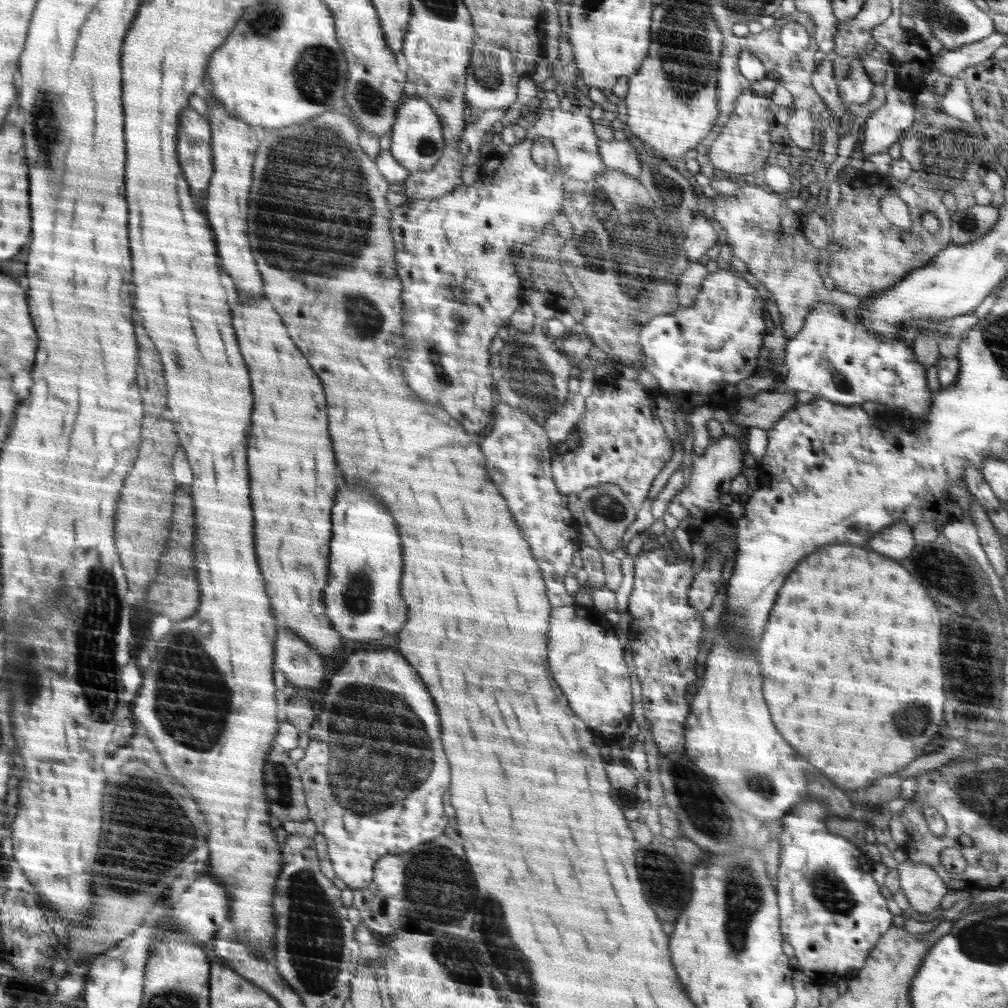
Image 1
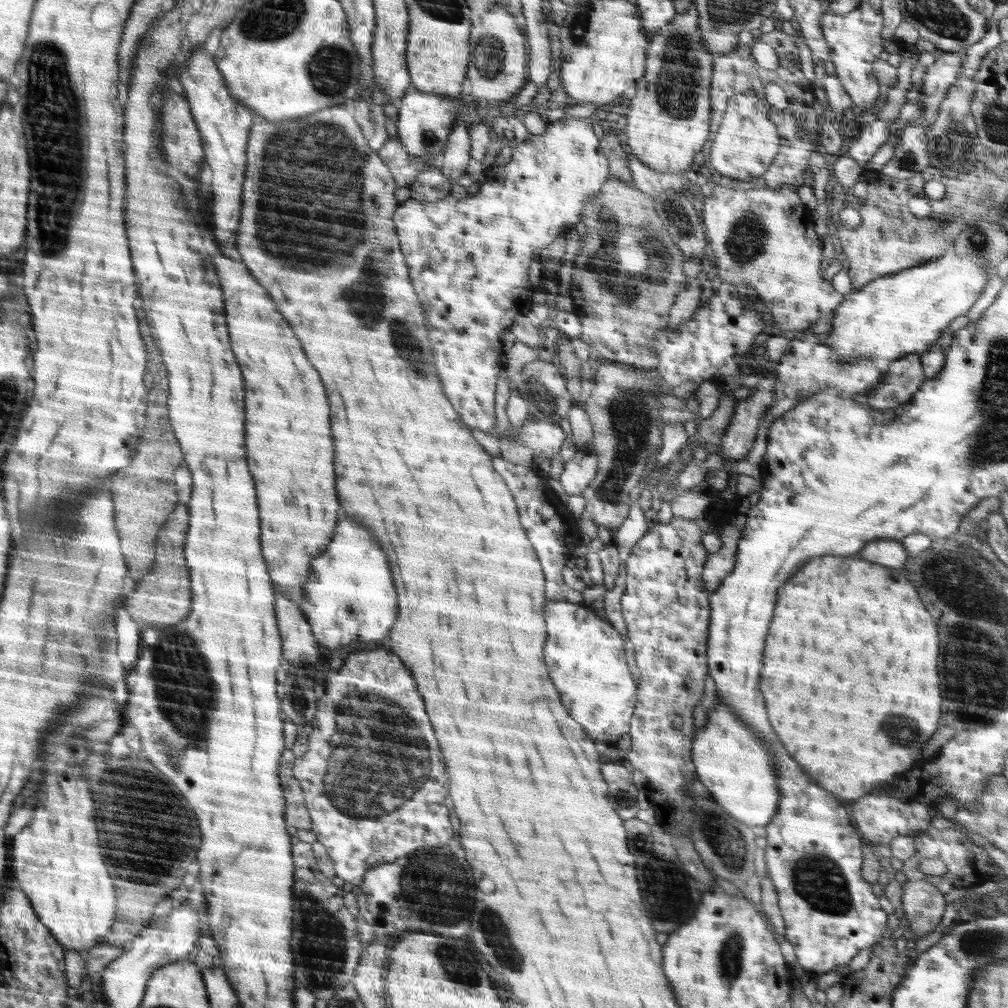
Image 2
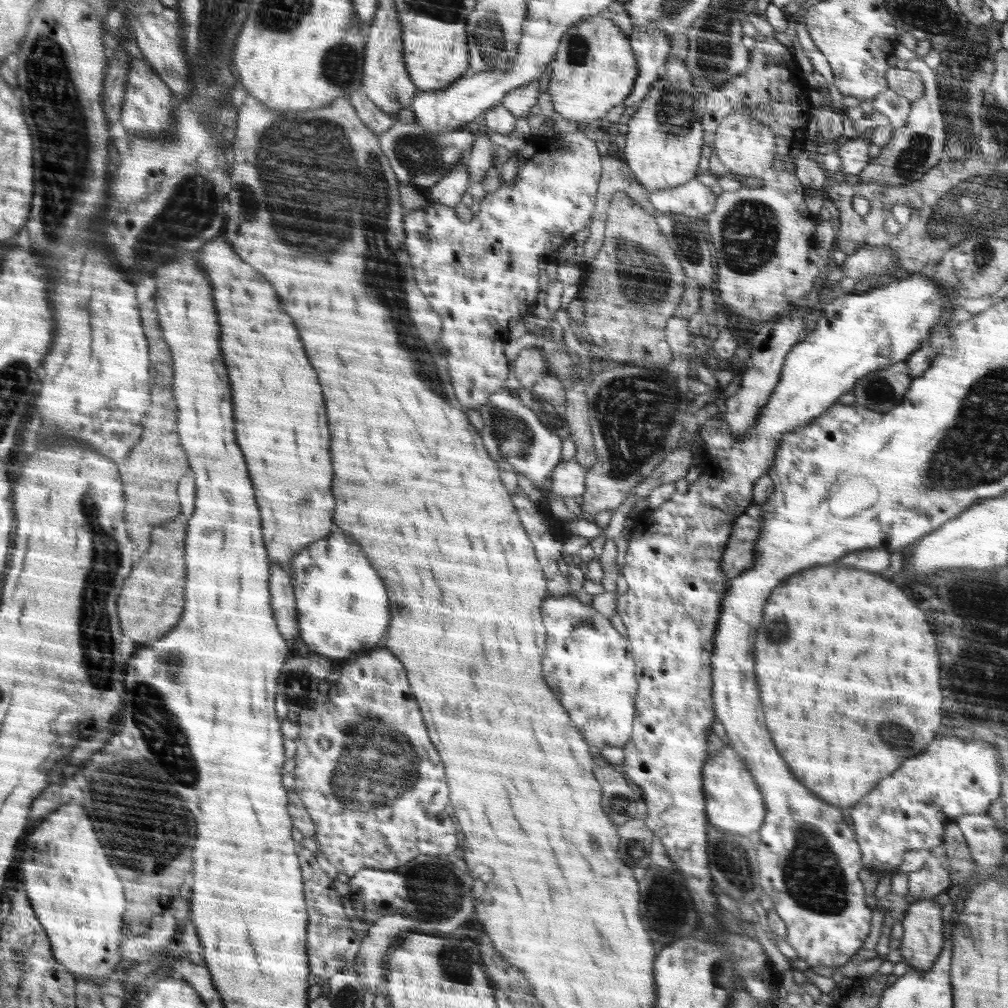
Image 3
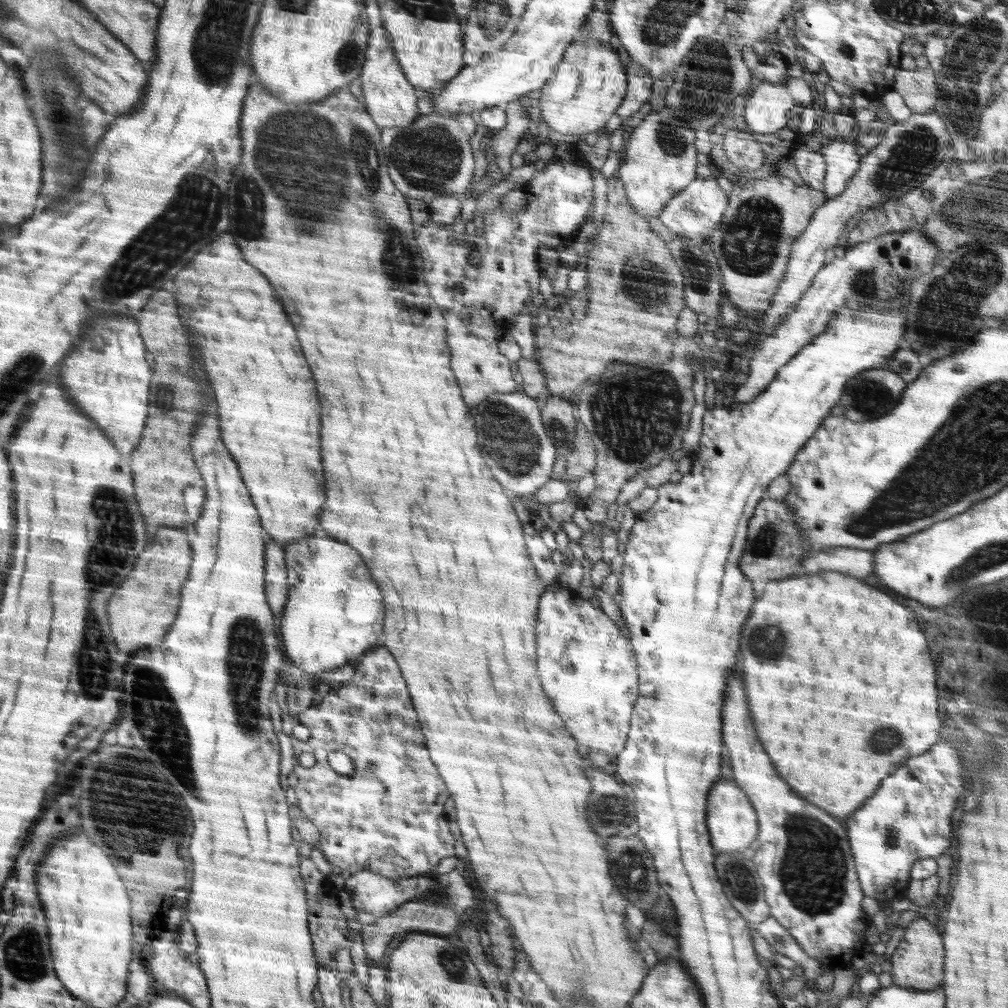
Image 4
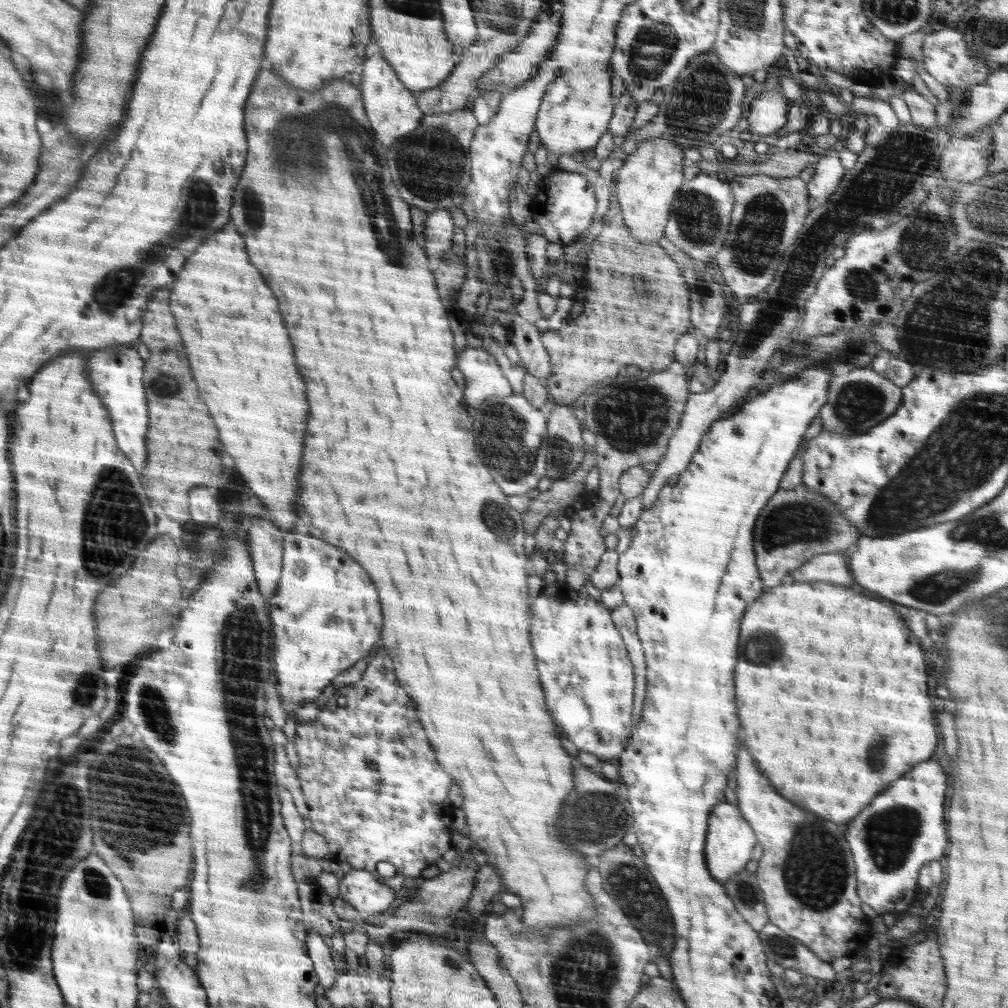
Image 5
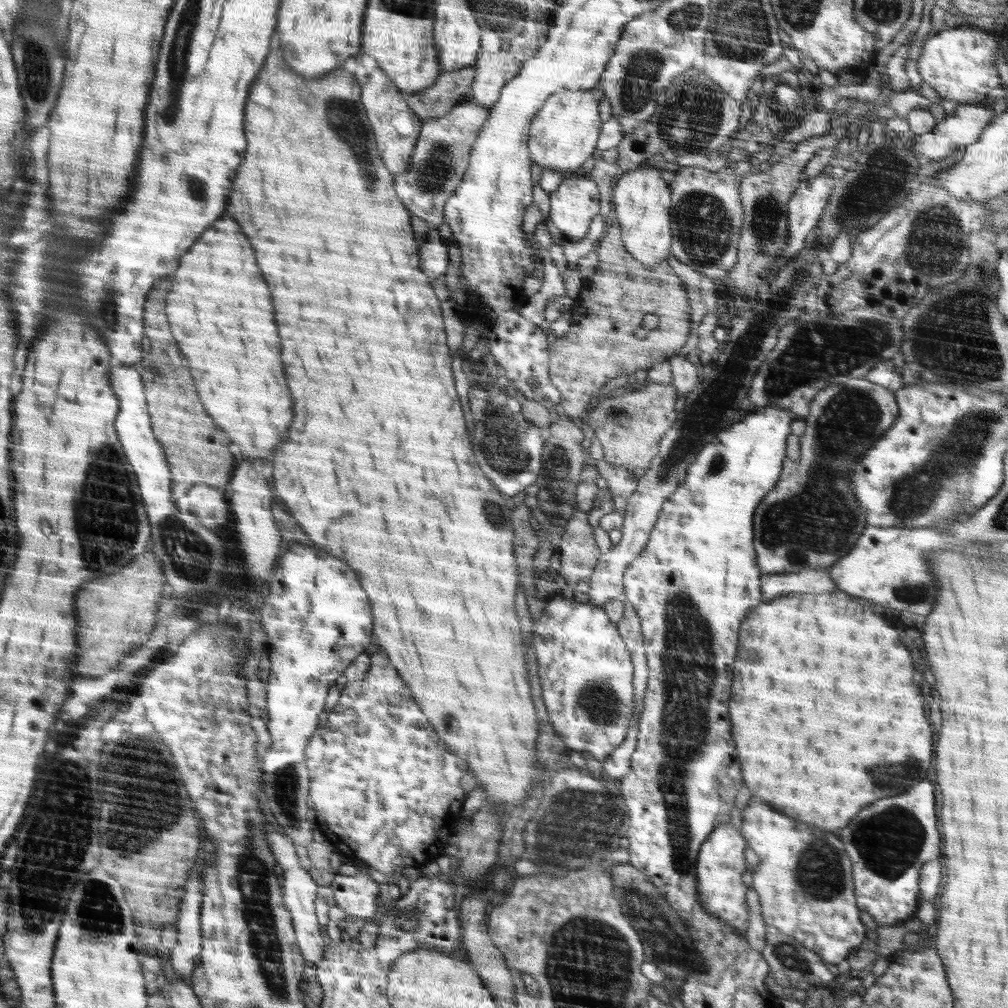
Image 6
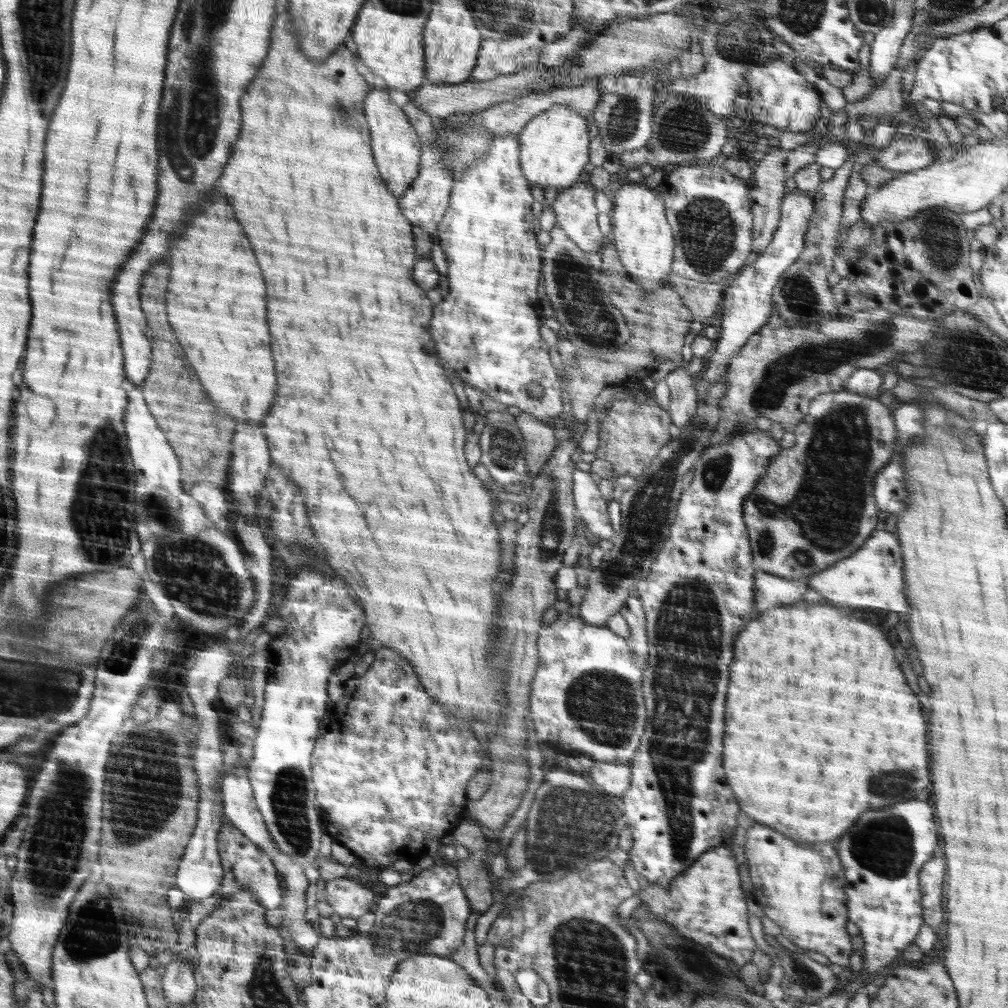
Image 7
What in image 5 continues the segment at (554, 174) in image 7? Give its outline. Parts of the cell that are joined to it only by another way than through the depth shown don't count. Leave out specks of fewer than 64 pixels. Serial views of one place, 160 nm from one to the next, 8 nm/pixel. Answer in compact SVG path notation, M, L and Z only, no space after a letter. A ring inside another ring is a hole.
M570 69L556 74L556 79L548 86L535 122L538 138L547 152L560 157L595 148L600 136L608 130L608 120L615 109L610 82L612 76L608 72L593 74L586 73L586 69Z

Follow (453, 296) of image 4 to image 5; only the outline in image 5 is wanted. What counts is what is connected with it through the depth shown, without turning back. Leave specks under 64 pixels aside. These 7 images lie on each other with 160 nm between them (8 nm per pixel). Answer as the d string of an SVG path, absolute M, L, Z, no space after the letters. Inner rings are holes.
M555 169L545 175L537 185L537 193L532 197L532 216L549 241L570 247L592 222L596 210L596 198L586 178L580 173ZM466 347L458 355L458 368L465 380L466 402L474 411L489 397L504 398L512 394L508 380L488 354L472 354Z

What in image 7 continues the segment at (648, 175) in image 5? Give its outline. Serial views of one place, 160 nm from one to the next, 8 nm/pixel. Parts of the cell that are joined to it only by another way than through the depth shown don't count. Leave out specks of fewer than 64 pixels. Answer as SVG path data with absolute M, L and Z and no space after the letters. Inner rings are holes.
M623 181L615 194L610 212L611 231L609 239L617 247L618 254L632 280L645 290L656 290L667 282L670 264L674 256L673 230L666 219L664 201L655 189L648 189L642 183Z

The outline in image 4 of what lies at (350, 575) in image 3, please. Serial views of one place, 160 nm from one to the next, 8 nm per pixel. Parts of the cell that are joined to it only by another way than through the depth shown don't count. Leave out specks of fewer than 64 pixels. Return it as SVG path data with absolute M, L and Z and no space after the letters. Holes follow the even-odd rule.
M318 534L316 538L304 538L286 544L288 563L289 598L279 621L281 622L282 644L285 646L287 660L300 670L320 674L350 664L350 660L362 656L372 648L382 632L384 604L382 594L372 580L364 559L354 547L332 540L330 536Z

